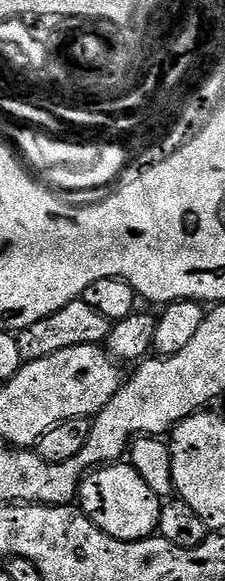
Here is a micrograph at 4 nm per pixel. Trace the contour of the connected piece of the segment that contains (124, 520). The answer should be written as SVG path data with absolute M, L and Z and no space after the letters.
M106 464L81 481L79 508L104 533L124 542L138 542L157 534L162 499L147 488L143 476L128 464Z

